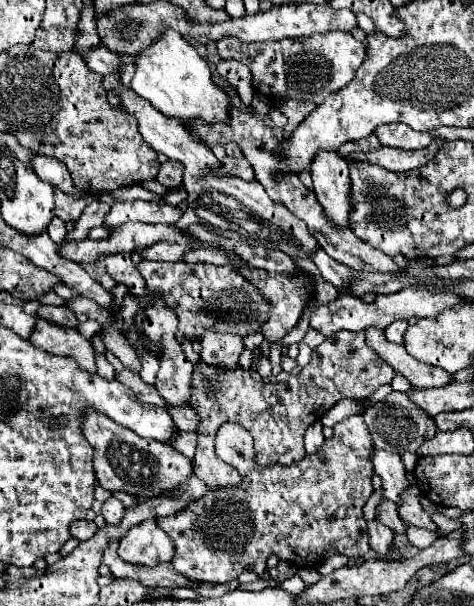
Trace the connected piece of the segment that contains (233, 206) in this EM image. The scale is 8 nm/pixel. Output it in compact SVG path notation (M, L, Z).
M119 75L105 77L103 85L109 91L111 89L121 91L121 105L125 107L125 111L129 111L133 117L137 117L139 131L141 131L143 139L157 153L163 153L169 159L177 159L185 165L183 187L187 189L187 205L195 211L195 215L203 223L209 223L217 233L225 235L227 239L245 241L249 245L273 247L273 249L279 249L295 259L305 259L305 257L311 259L311 255L315 251L319 251L319 243L309 233L307 225L301 219L297 219L287 207L283 207L281 203L275 203L271 197L267 197L265 189L257 181L213 177L219 161L199 139L195 139L189 133L189 129L183 123L179 123L177 119L167 119L165 115L159 115L159 111L155 111L155 107L151 107L151 103L147 103L145 99L139 99L133 89L125 87L121 83Z

